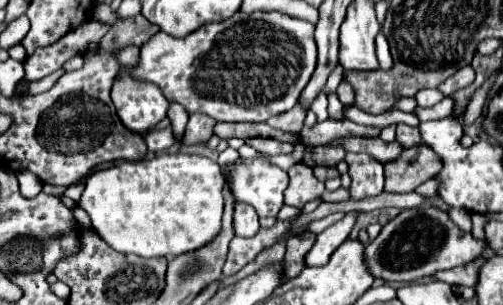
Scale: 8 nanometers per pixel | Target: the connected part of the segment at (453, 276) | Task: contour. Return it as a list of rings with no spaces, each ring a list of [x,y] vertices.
[[[483,257],[467,263],[467,265],[461,265],[461,267],[455,267],[455,269],[449,269],[449,271],[437,271],[433,277],[437,281],[445,281],[449,285],[463,285],[463,287],[475,287],[477,283],[477,275],[479,275],[479,269],[481,265],[485,263]]]

